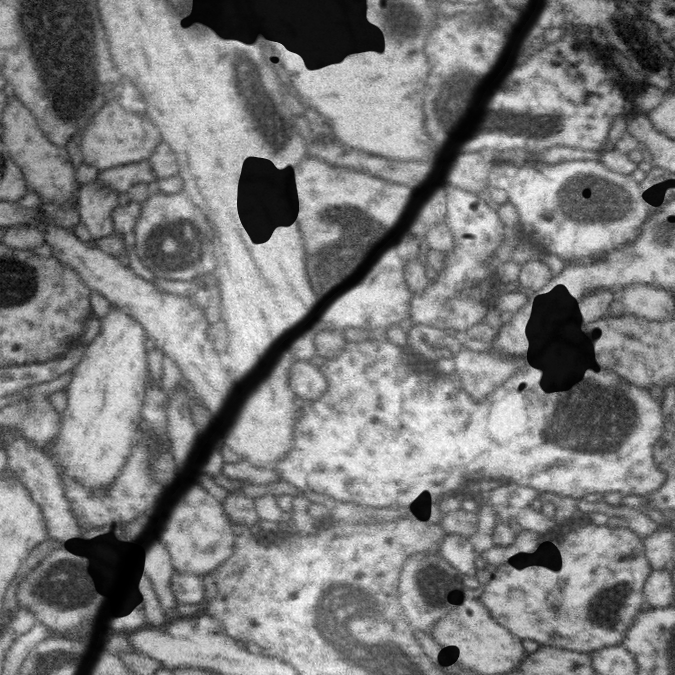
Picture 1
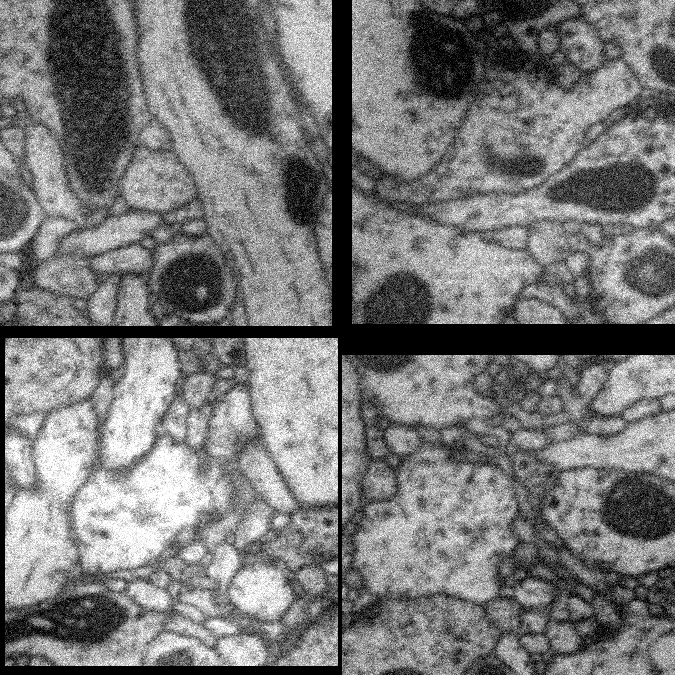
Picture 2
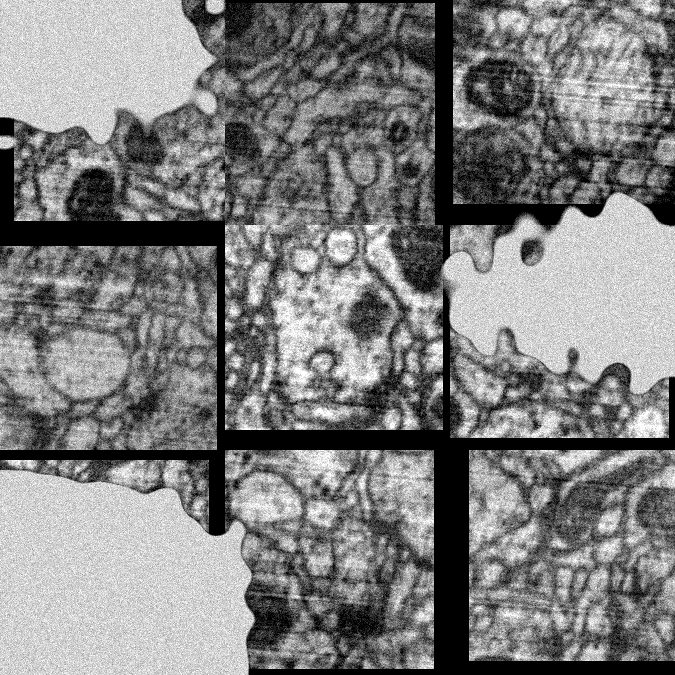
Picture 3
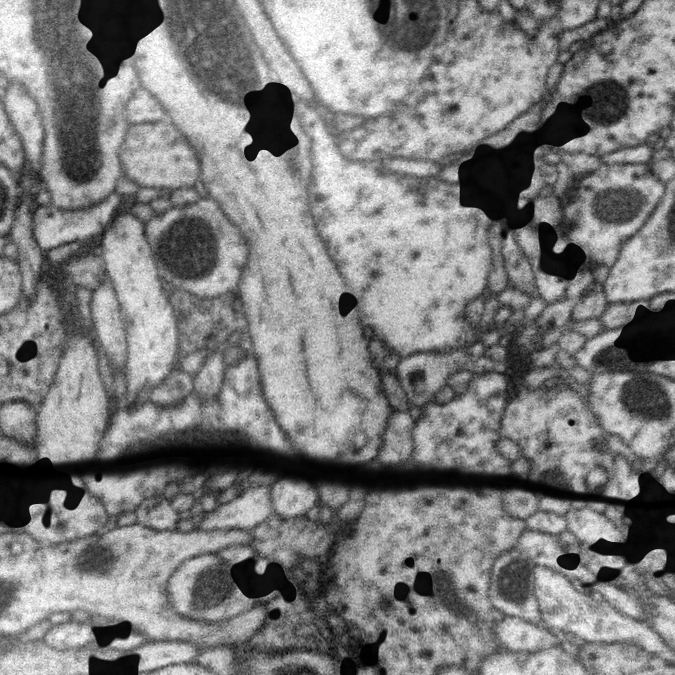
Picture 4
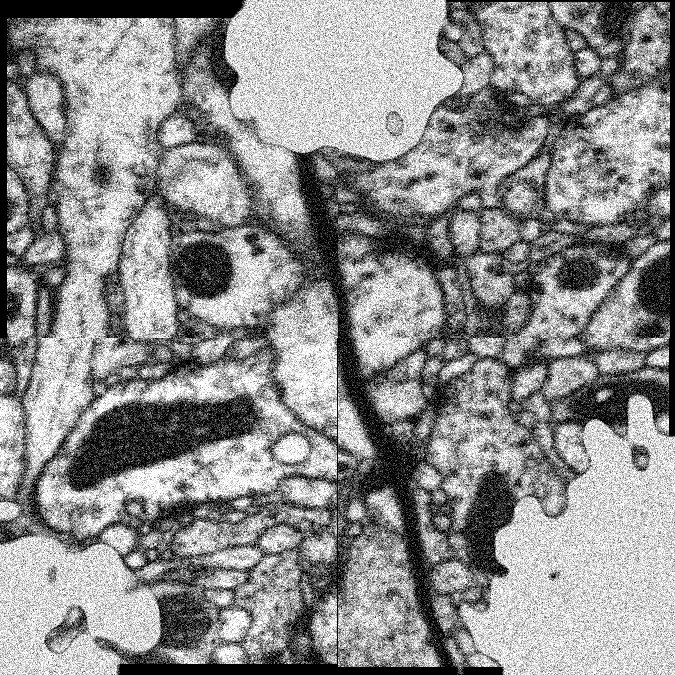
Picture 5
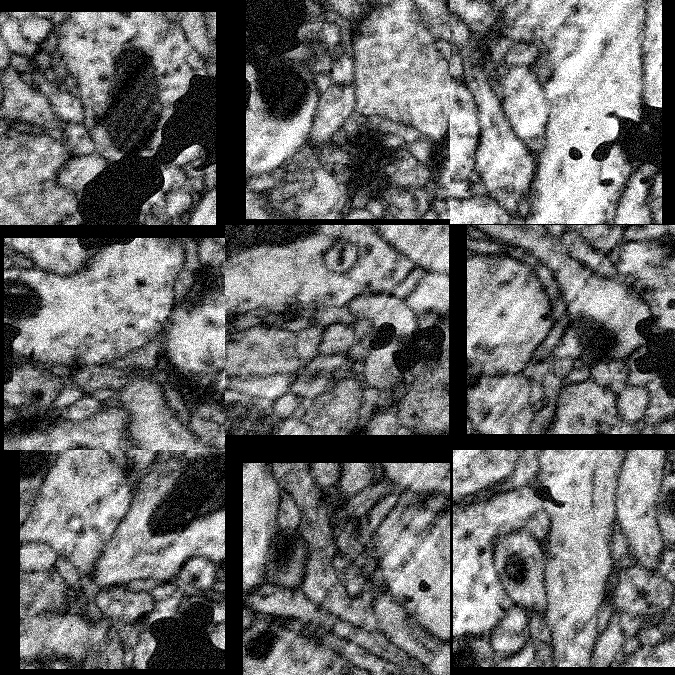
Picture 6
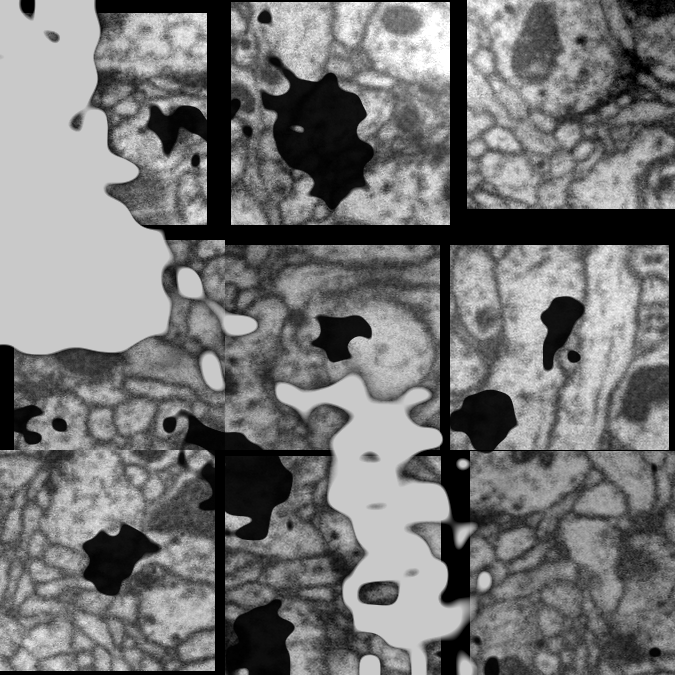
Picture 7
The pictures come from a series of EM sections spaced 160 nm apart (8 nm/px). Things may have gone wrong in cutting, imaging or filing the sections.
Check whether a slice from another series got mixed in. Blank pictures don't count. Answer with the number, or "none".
3

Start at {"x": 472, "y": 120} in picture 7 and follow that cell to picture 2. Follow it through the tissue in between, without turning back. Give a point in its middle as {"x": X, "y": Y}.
{"x": 504, "y": 613}

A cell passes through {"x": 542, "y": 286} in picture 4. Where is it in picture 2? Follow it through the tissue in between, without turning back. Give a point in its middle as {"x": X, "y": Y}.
{"x": 580, "y": 415}

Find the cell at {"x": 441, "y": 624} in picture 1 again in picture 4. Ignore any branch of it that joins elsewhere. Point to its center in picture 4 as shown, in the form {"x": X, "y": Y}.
{"x": 562, "y": 608}

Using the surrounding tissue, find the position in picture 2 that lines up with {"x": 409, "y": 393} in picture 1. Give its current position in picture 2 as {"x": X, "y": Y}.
{"x": 459, "y": 481}

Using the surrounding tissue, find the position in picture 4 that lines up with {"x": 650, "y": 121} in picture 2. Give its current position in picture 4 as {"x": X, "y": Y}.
{"x": 612, "y": 42}

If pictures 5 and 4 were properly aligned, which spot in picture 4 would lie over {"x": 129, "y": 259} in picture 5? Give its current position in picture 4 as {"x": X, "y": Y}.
{"x": 111, "y": 241}

